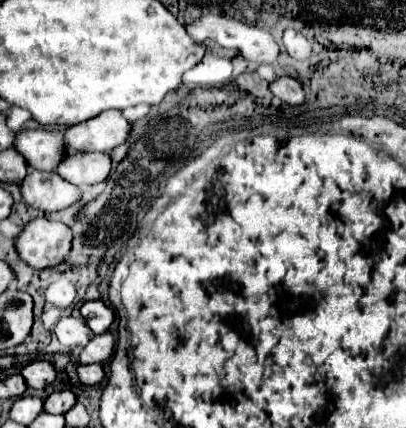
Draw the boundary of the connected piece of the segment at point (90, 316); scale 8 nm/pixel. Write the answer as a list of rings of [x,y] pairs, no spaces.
[[[95,300],[95,302],[85,302],[81,306],[81,314],[87,322],[87,326],[95,332],[95,334],[103,334],[109,330],[109,326],[115,320],[115,310],[109,308],[103,300]]]

